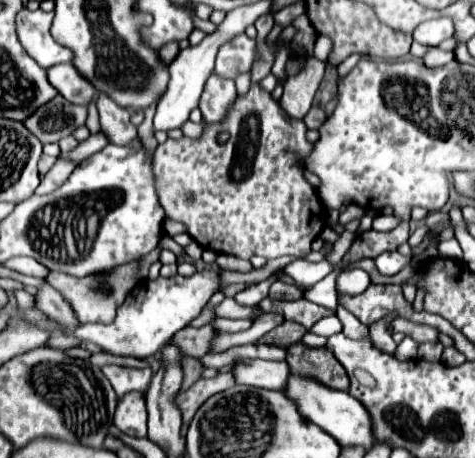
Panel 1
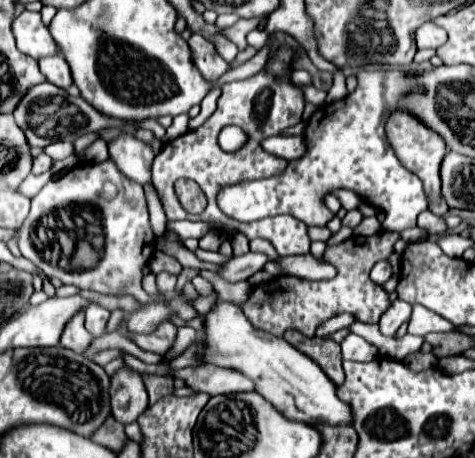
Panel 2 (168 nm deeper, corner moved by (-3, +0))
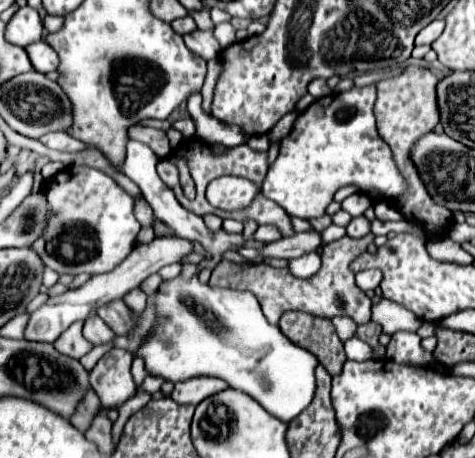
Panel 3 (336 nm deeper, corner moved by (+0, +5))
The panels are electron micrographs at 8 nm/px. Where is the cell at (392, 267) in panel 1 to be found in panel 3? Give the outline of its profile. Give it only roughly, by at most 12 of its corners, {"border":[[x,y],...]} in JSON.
{"border":[[363,270],[355,276],[361,290],[377,290],[381,270]]}

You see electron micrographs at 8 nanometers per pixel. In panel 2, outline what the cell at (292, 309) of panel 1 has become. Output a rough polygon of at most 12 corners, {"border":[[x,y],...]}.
{"border":[[350,313],[334,315],[318,325],[316,335],[348,327],[354,317]]}

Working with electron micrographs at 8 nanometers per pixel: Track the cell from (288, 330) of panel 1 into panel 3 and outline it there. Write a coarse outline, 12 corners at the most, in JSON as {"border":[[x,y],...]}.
{"border":[[373,234],[323,248],[321,268],[295,278],[265,262],[221,260],[209,284],[249,290],[265,318],[287,310],[371,320],[349,264]]}

